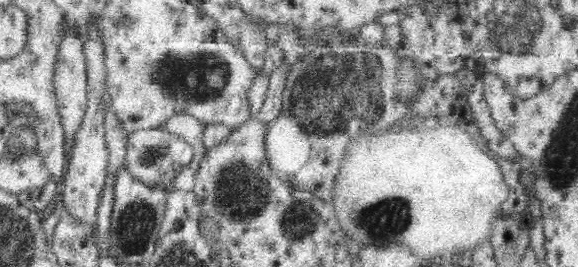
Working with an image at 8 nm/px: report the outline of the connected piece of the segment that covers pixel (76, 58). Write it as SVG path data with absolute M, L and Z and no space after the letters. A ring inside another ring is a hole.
M67 27L65 40L62 42L61 48L58 50L58 59L55 61L55 70L53 77L55 99L57 100L57 108L59 111L60 121L63 128L63 157L65 157L65 165L70 163L70 156L76 135L82 129L82 122L86 115L89 102L89 92L87 91L88 64L85 53L83 52L83 43L80 37L72 36Z

